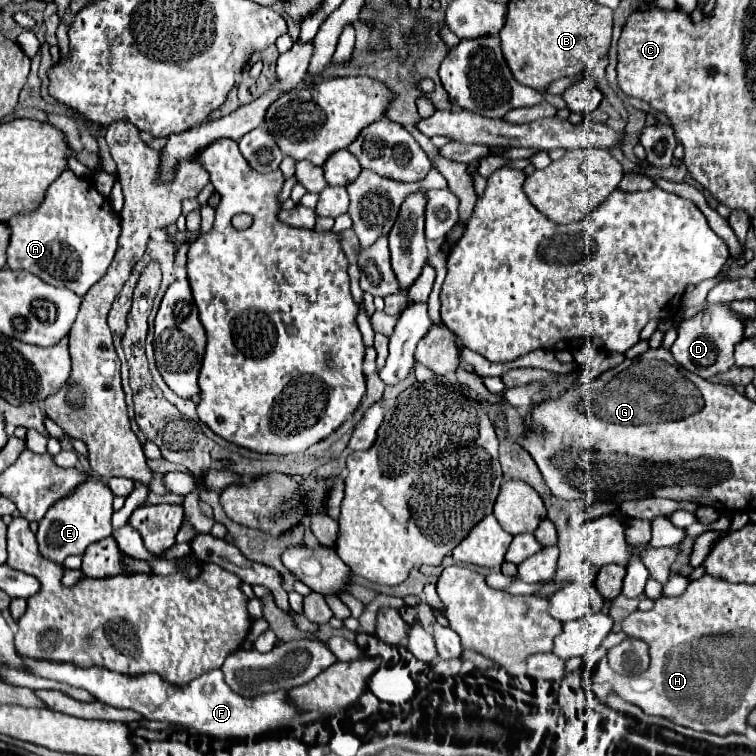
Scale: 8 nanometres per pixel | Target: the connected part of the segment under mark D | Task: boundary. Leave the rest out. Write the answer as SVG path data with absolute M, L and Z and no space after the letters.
M713 304L709 310L683 320L677 328L677 334L679 336L671 346L675 360L689 372L707 380L715 374L731 370L731 366L735 364L733 350L735 344L743 340L743 320L729 308L729 304Z

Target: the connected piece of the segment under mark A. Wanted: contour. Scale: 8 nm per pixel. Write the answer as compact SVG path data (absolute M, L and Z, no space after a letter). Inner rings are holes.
M71 170L51 184L43 204L33 214L13 216L7 224L11 228L7 266L11 270L27 270L47 284L69 288L77 296L85 296L107 272L121 228L109 198L101 196L89 178L79 178Z

